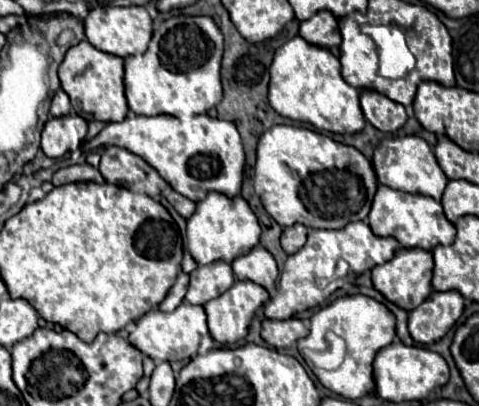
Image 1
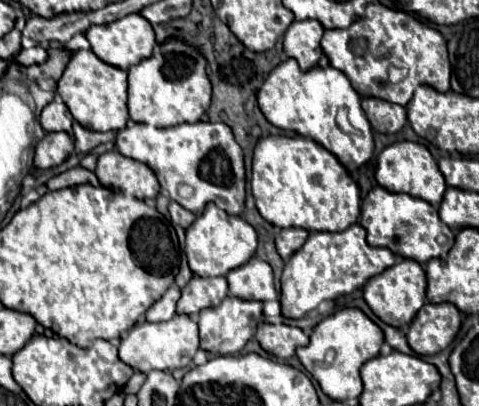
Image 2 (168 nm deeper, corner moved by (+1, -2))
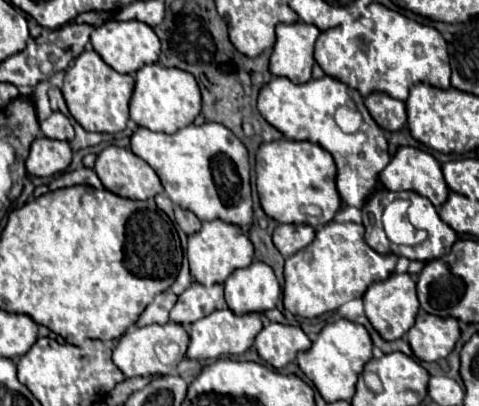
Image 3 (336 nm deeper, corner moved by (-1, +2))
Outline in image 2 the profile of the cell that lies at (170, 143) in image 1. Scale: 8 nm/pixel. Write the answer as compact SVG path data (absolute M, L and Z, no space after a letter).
M129 123L117 133L117 147L125 157L141 161L153 169L169 199L191 213L203 213L207 203L219 205L231 215L245 209L245 165L243 151L225 123L183 123L169 129L157 129L141 123Z

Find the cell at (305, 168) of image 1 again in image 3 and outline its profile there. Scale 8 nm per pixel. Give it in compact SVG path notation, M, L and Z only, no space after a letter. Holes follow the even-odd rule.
M281 139L263 143L257 151L257 193L263 211L277 223L325 225L335 219L343 201L337 191L337 165L323 147L311 141ZM311 209L317 209L313 215Z

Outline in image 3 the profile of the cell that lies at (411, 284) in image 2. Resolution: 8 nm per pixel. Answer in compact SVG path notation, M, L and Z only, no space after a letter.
M393 273L385 281L373 283L365 291L363 301L365 301L365 315L369 317L371 325L379 331L379 335L385 341L393 341L393 339L403 337L413 327L417 311L419 311L419 299L417 299L415 281L413 281L413 277L409 273Z

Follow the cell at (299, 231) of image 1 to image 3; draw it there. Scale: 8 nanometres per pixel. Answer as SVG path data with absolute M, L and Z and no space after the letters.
M277 225L273 233L273 243L281 251L283 257L291 257L305 245L309 245L315 237L311 225Z

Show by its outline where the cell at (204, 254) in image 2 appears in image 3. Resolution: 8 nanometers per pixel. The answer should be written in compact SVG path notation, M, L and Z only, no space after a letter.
M213 219L203 223L203 227L197 233L189 235L187 257L195 281L203 285L223 283L235 269L247 267L253 261L253 243L249 239L249 233L245 233L241 227L233 223L225 223L221 219Z

